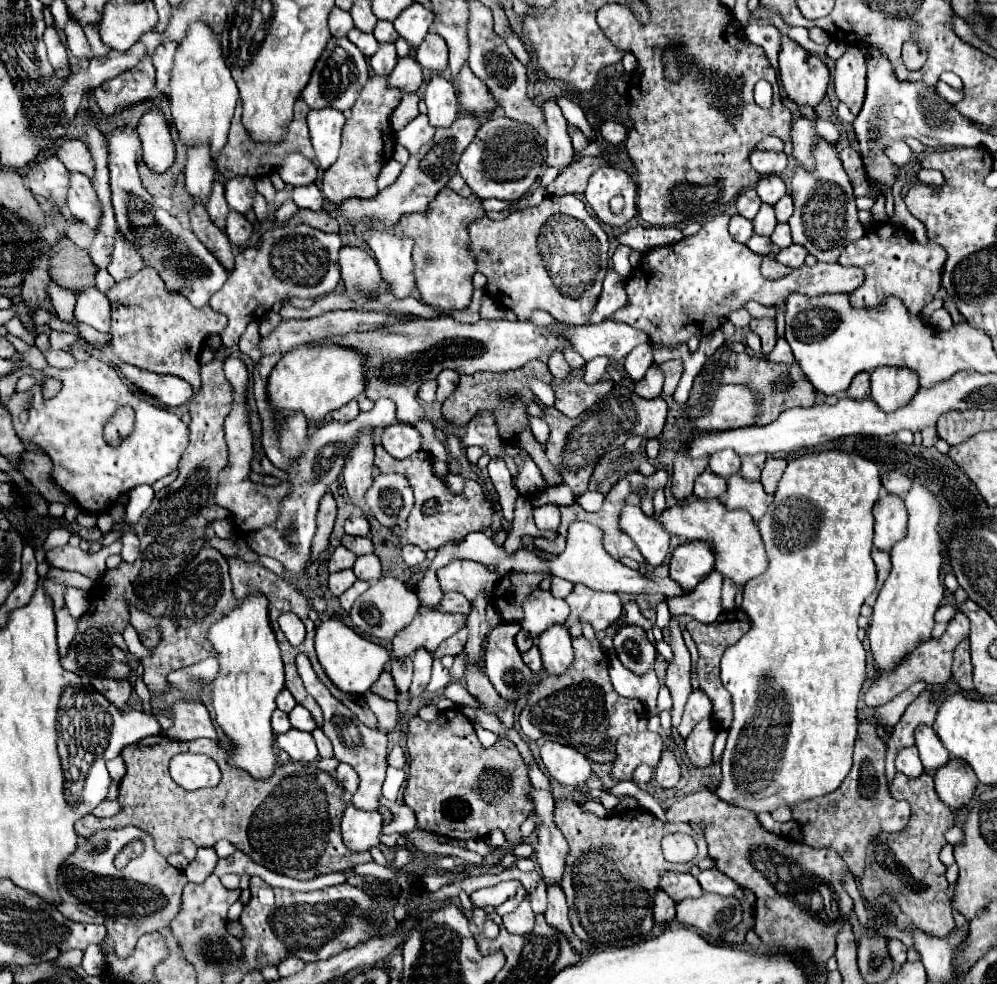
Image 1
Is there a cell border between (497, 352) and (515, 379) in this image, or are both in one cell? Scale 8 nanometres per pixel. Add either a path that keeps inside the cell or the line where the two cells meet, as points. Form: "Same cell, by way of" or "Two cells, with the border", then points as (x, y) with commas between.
Two cells, with the border (461, 375), (472, 375), (476, 372), (481, 371), (490, 371), (497, 373), (507, 372), (510, 370), (521, 368), (530, 360), (544, 359)

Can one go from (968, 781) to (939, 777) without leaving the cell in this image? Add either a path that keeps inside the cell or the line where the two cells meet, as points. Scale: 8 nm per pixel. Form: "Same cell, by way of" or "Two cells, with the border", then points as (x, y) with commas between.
Same cell, by way of (949, 775)

